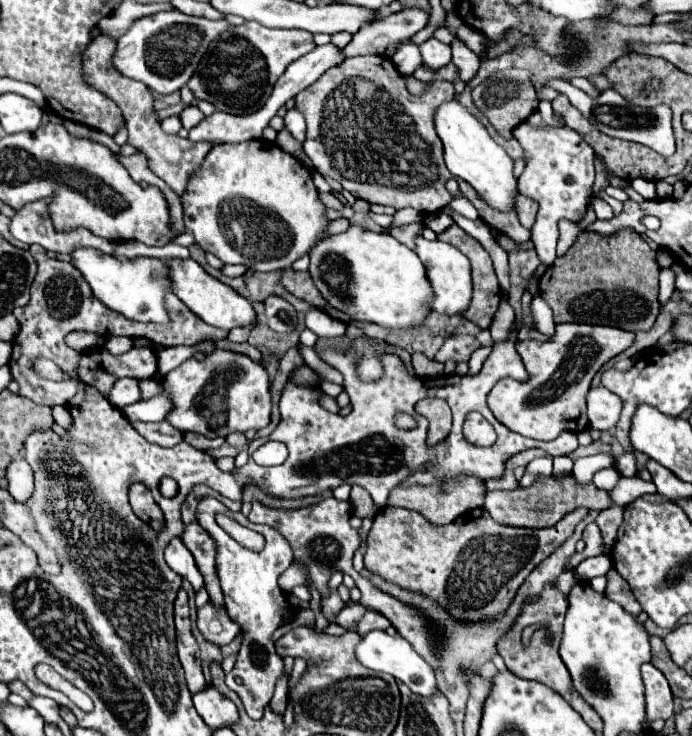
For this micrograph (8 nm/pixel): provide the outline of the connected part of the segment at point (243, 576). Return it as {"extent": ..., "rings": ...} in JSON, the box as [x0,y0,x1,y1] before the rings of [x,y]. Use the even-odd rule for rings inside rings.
{"extent":[196,497,296,719],"rings":[[[206,497],[200,501],[198,509],[196,509],[196,519],[198,523],[214,537],[216,545],[218,545],[218,575],[220,575],[220,585],[224,591],[224,601],[226,601],[226,611],[230,613],[230,617],[234,617],[234,623],[240,625],[242,631],[242,647],[238,651],[234,669],[226,675],[226,685],[238,693],[238,697],[244,703],[246,713],[252,719],[260,719],[264,713],[264,707],[270,703],[272,695],[274,695],[274,687],[276,681],[284,675],[284,661],[282,657],[278,657],[276,649],[274,649],[274,641],[272,635],[278,629],[280,623],[290,621],[296,613],[296,605],[292,605],[290,595],[284,593],[278,585],[278,577],[290,567],[290,563],[294,561],[292,549],[286,543],[286,539],[272,527],[268,525],[256,525],[250,523],[242,513],[232,513],[230,509],[226,509],[218,499]],[[216,515],[228,515],[230,519],[238,521],[240,525],[254,529],[258,533],[264,535],[266,539],[266,547],[260,553],[254,553],[250,549],[244,549],[242,545],[238,545],[218,523],[216,523]],[[236,679],[242,679],[242,685],[238,685]]]}

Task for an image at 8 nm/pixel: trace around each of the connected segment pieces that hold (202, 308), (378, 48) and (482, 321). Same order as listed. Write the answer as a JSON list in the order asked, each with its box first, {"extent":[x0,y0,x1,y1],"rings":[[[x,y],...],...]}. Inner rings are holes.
[{"extent":[170,259,258,331],"rings":[[[172,259],[170,261],[170,277],[174,293],[182,299],[182,303],[194,311],[200,319],[204,319],[208,325],[214,325],[218,329],[232,331],[236,327],[254,327],[258,323],[258,315],[250,301],[238,293],[234,293],[228,285],[222,285],[218,279],[208,275],[194,259]]]},{"extent":[342,9,428,59],"rings":[[[402,9],[394,15],[364,25],[352,35],[352,41],[342,49],[342,57],[350,59],[356,55],[382,55],[388,45],[406,41],[428,23],[428,13],[422,9]]]},{"extent":[438,225,502,329],"rings":[[[458,225],[448,227],[438,235],[440,241],[454,245],[460,249],[472,263],[472,285],[474,285],[474,297],[464,313],[466,319],[478,323],[482,329],[488,329],[492,323],[492,317],[498,309],[498,303],[502,299],[502,291],[498,285],[498,279],[494,275],[492,259],[484,251],[484,247],[470,237],[466,231],[462,231]]]}]

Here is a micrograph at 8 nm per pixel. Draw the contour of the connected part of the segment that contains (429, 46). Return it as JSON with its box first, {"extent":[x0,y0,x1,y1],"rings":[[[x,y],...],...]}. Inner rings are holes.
{"extent":[420,37,450,69],"rings":[[[434,37],[420,45],[420,53],[422,53],[424,65],[430,69],[440,69],[440,67],[450,63],[450,45],[440,43]]]}

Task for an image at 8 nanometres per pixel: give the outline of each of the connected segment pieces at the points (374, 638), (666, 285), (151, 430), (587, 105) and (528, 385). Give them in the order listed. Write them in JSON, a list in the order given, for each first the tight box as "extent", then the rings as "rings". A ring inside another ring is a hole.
[{"extent":[356,631,440,697],"rings":[[[372,631],[356,647],[356,657],[358,657],[358,661],[364,667],[374,669],[374,671],[382,671],[382,673],[388,673],[388,675],[396,677],[398,681],[408,685],[412,693],[418,693],[422,697],[432,697],[434,693],[440,691],[438,683],[436,683],[434,669],[414,651],[414,647],[410,647],[406,641],[402,641],[400,635],[390,637],[386,631]]]},{"extent":[658,269,674,305],"rings":[[[662,269],[660,273],[660,295],[658,295],[658,301],[662,305],[666,305],[674,293],[674,273],[670,269]]]},{"extent":[132,423,182,447],"rings":[[[132,423],[132,427],[146,439],[154,439],[162,447],[174,447],[182,441],[182,431],[170,427],[168,423]]]},{"extent":[546,79,676,155],"rings":[[[548,79],[546,81],[548,87],[554,87],[560,93],[566,93],[570,103],[602,133],[610,135],[610,137],[618,137],[618,139],[626,139],[626,141],[636,141],[642,143],[650,149],[654,149],[660,155],[672,155],[676,145],[674,145],[674,133],[672,133],[672,111],[668,105],[658,105],[654,109],[642,109],[636,107],[632,103],[628,103],[622,95],[618,95],[616,91],[608,89],[598,97],[590,97],[588,93],[584,93],[582,89],[562,81],[562,79]]]},{"extent":[490,323,636,441],"rings":[[[560,323],[550,341],[518,341],[516,351],[522,357],[530,379],[526,383],[504,379],[502,393],[508,407],[490,407],[490,411],[510,431],[542,441],[552,441],[562,431],[576,433],[586,429],[586,393],[590,391],[594,375],[606,361],[628,349],[634,343],[634,337],[636,333],[618,327]]]}]

